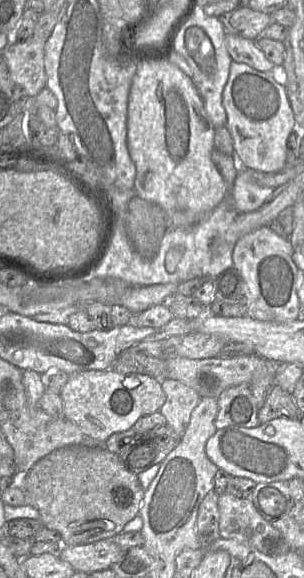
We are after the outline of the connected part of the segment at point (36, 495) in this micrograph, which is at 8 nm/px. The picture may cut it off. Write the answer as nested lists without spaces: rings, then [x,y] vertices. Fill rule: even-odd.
[[[82,445],[65,446],[39,459],[22,475],[22,487],[25,504],[31,504],[39,511],[42,525],[58,532],[64,546],[89,544],[121,533],[124,526],[139,514],[145,492],[137,476],[123,466],[117,454],[105,447]]]

